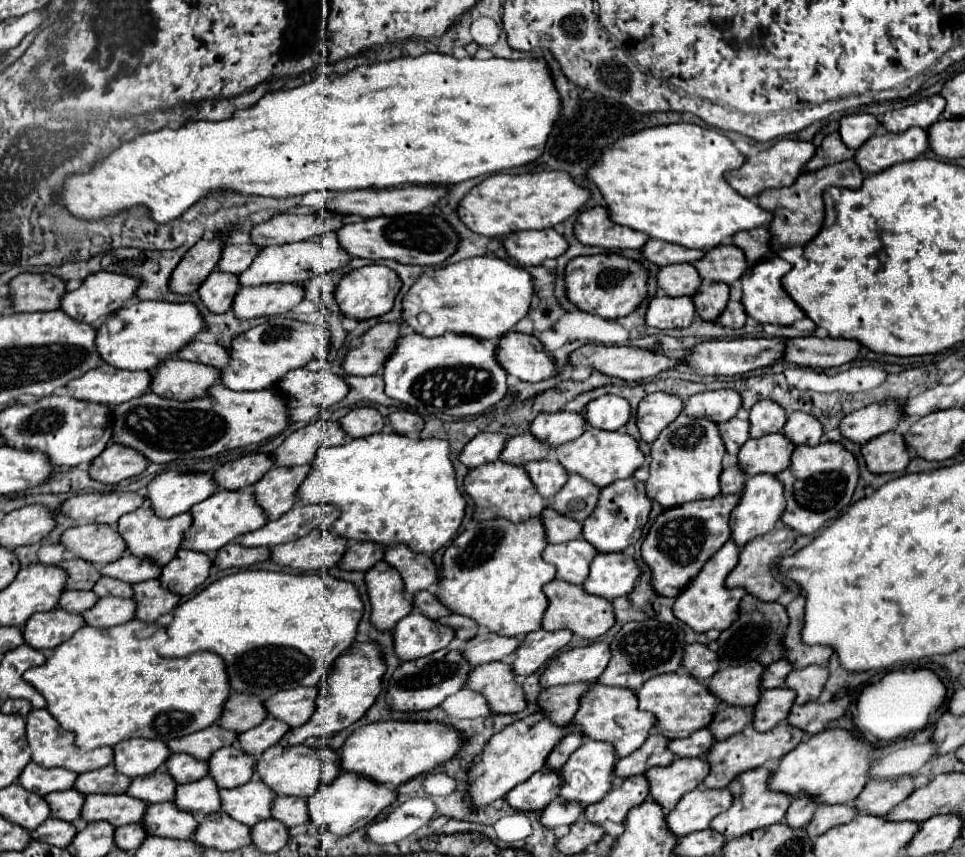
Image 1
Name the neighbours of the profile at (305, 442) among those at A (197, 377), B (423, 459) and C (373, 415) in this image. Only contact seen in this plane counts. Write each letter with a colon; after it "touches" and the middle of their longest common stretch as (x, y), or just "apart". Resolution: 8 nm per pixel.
A: apart
B: touches (328, 447)
C: touches (344, 429)

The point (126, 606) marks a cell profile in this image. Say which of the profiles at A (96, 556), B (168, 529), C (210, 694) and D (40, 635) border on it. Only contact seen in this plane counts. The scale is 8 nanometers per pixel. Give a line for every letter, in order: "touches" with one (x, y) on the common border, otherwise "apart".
A: apart
B: apart
C: touches (111, 626)
D: touches (85, 619)

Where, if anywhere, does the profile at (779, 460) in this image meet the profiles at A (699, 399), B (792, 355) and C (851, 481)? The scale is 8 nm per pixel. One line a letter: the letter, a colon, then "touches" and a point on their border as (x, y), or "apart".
A: apart
B: apart
C: touches (790, 461)

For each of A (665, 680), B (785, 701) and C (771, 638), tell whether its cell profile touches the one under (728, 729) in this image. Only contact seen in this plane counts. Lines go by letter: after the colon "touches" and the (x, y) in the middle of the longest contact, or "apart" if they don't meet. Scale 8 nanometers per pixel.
A: touches (714, 714)
B: touches (753, 714)
C: apart

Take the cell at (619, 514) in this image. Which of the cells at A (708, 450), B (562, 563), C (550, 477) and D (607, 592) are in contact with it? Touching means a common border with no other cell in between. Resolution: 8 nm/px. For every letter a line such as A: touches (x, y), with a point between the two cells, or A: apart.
A: touches (646, 491)
B: touches (591, 544)
C: apart
D: touches (613, 551)

